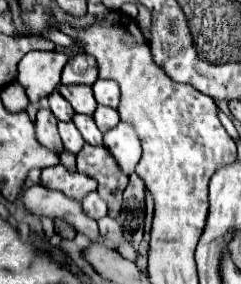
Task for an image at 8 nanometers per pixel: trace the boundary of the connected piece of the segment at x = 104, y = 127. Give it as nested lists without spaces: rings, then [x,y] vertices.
[[[98,105],[96,113],[92,117],[94,117],[94,121],[96,121],[96,125],[98,125],[98,129],[102,133],[106,133],[108,129],[112,129],[120,121],[118,111],[116,109],[110,109],[110,107],[104,107],[104,105]]]

